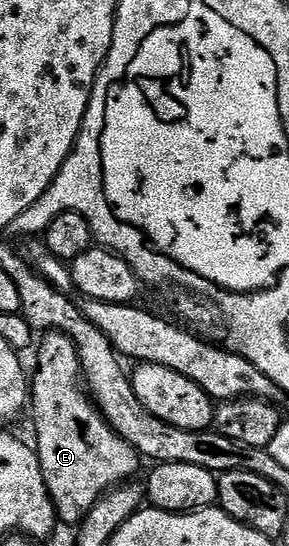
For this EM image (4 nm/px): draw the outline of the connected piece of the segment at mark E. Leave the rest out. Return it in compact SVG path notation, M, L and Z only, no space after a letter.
M46 332L36 345L37 369L31 372L31 412L33 408L33 432L37 435L35 451L43 470L43 482L49 491L53 509L62 525L77 526L99 502L101 496L134 479L143 465L142 457L120 434L105 421L94 404L92 396L83 387L81 359L75 342L63 332Z

